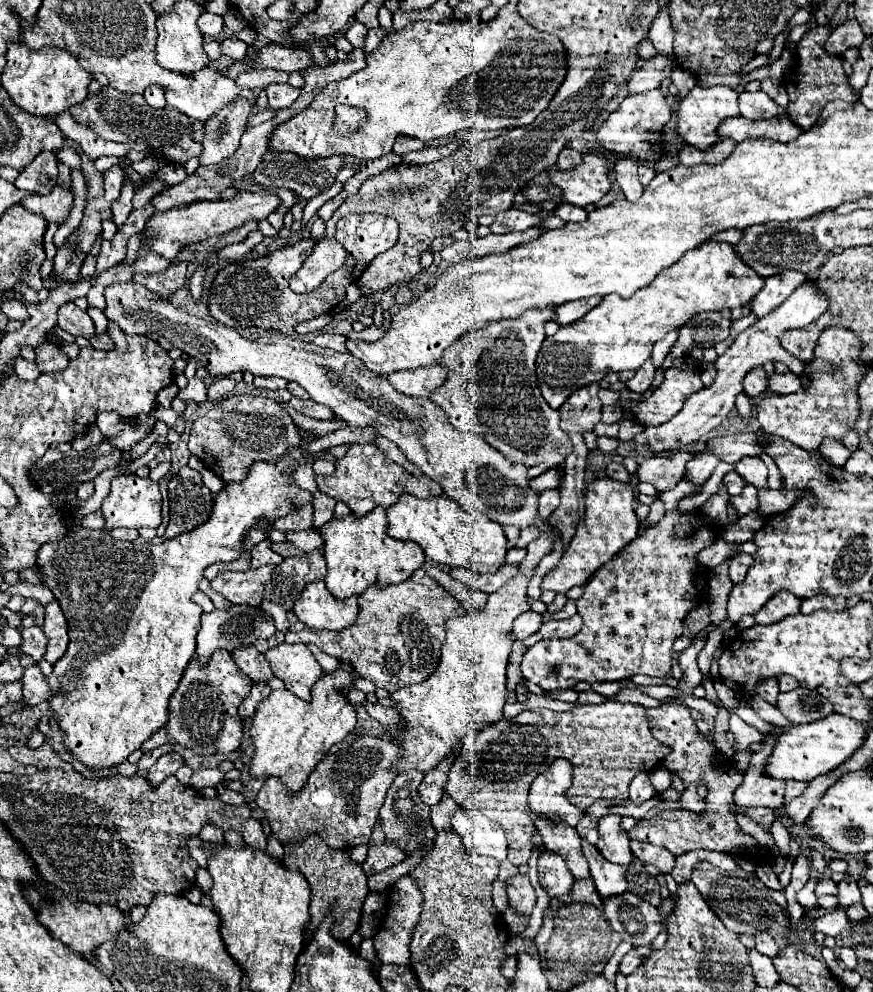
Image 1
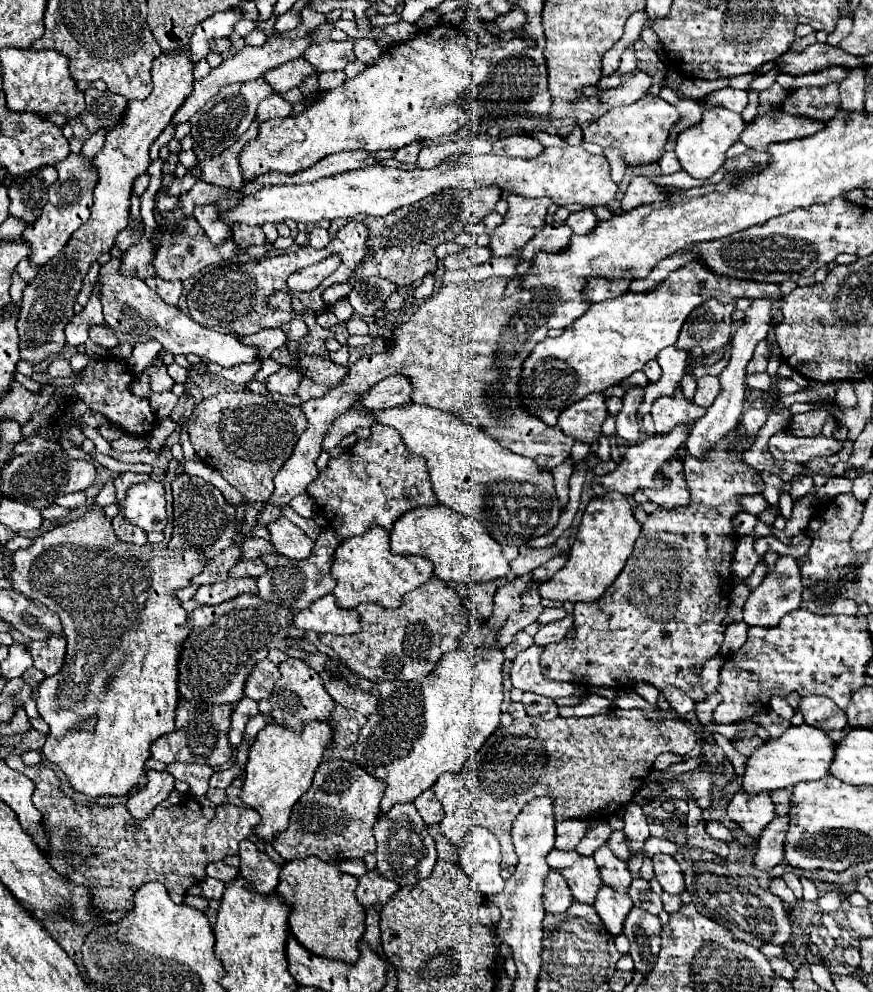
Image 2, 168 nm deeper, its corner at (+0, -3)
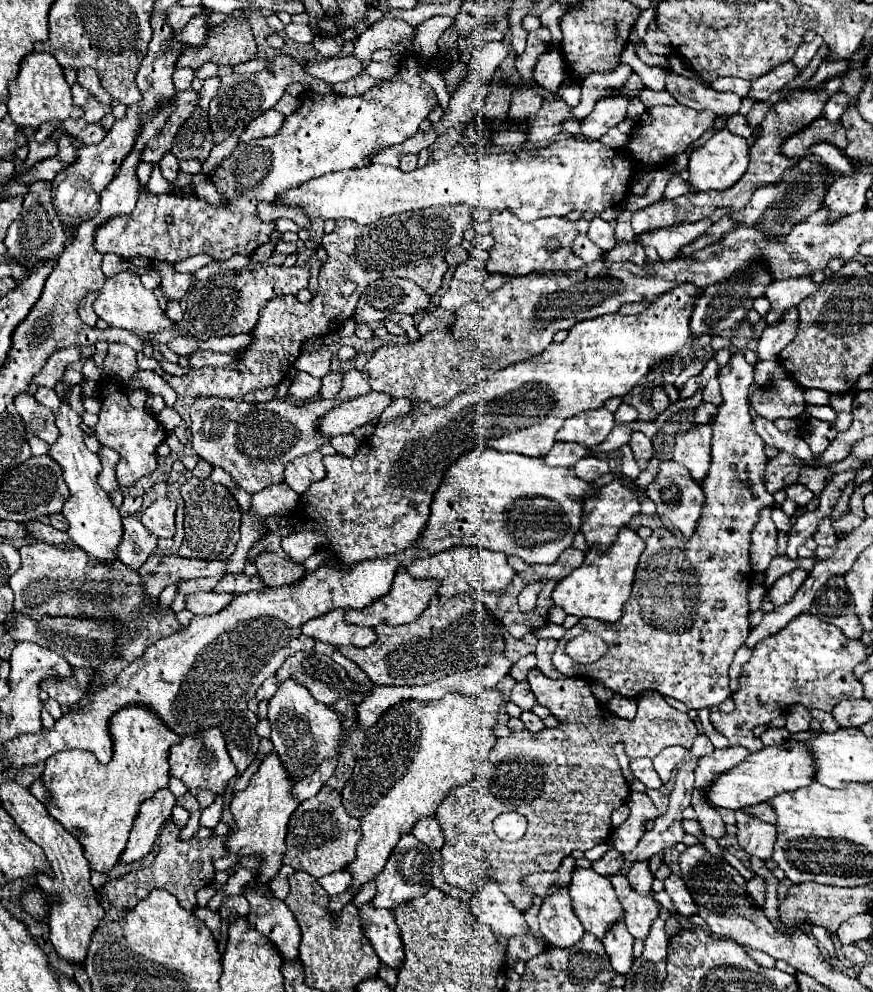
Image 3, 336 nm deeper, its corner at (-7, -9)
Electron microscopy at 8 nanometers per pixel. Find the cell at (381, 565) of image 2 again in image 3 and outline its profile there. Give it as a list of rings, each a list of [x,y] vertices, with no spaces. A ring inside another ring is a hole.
[[[403,566],[397,568],[397,576],[393,580],[393,588],[389,594],[377,598],[375,602],[371,602],[367,608],[361,610],[347,610],[345,620],[349,624],[359,624],[359,626],[377,626],[381,622],[385,624],[407,624],[413,622],[427,606],[429,606],[429,598],[437,592],[439,588],[439,580],[415,580],[407,574],[407,570]]]

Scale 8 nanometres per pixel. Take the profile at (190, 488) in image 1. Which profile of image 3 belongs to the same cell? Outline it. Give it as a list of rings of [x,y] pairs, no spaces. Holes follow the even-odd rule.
[[[191,478],[181,486],[181,496],[185,500],[185,538],[179,548],[179,556],[201,560],[229,558],[239,542],[241,524],[241,512],[231,492],[211,480]]]

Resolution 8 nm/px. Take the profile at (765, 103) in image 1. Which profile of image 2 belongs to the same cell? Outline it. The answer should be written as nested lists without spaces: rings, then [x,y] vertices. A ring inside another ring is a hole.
[[[722,88],[712,94],[706,94],[704,98],[698,98],[698,102],[702,104],[702,110],[720,106],[720,108],[728,108],[734,112],[742,112],[748,104],[748,94],[744,90],[736,90],[736,88]]]

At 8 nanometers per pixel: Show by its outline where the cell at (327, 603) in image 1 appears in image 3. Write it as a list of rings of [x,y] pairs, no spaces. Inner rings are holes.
[[[335,608],[323,616],[309,620],[307,624],[303,624],[303,634],[333,646],[343,646],[343,644],[371,646],[377,640],[373,628],[347,624],[343,608]]]

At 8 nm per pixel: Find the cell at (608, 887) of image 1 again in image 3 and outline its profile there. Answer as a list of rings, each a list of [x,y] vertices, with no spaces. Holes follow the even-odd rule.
[[[623,920],[607,932],[603,938],[603,946],[611,958],[611,966],[617,974],[627,974],[633,964],[633,936],[627,932],[627,926]]]

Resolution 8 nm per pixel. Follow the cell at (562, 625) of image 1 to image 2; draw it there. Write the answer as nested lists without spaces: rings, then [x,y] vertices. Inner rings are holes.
[[[534,644],[516,656],[516,660],[512,662],[512,670],[510,670],[510,682],[514,688],[522,692],[534,692],[546,698],[568,698],[572,694],[586,692],[586,688],[582,690],[582,686],[578,684],[558,684],[558,682],[546,680],[540,672],[542,650],[544,650],[542,646]]]

